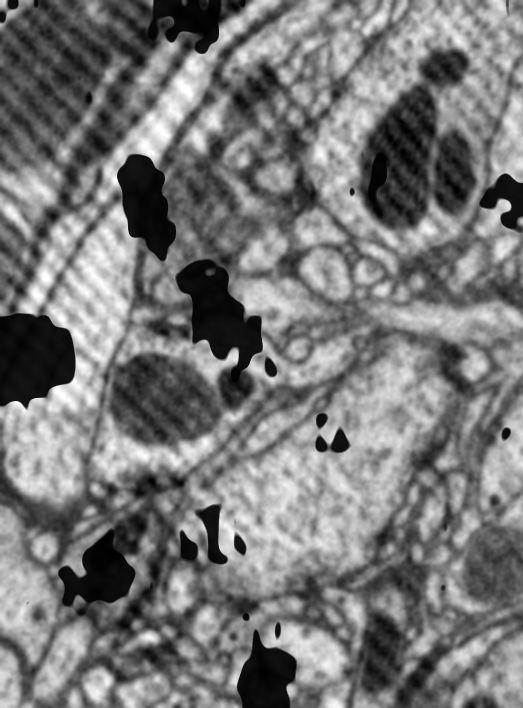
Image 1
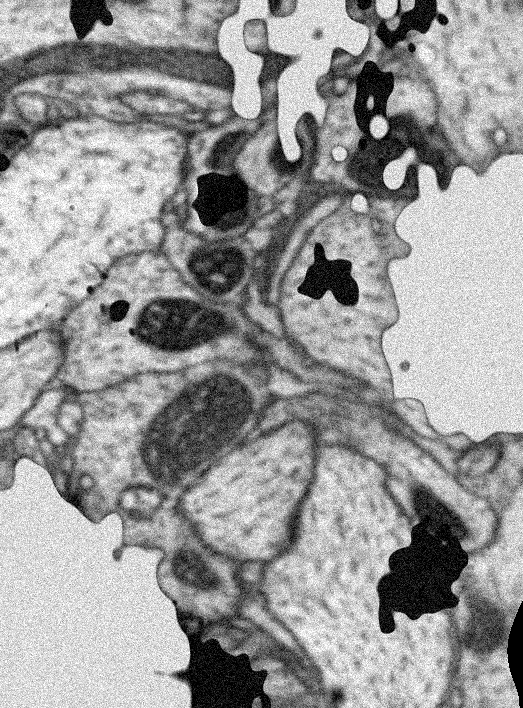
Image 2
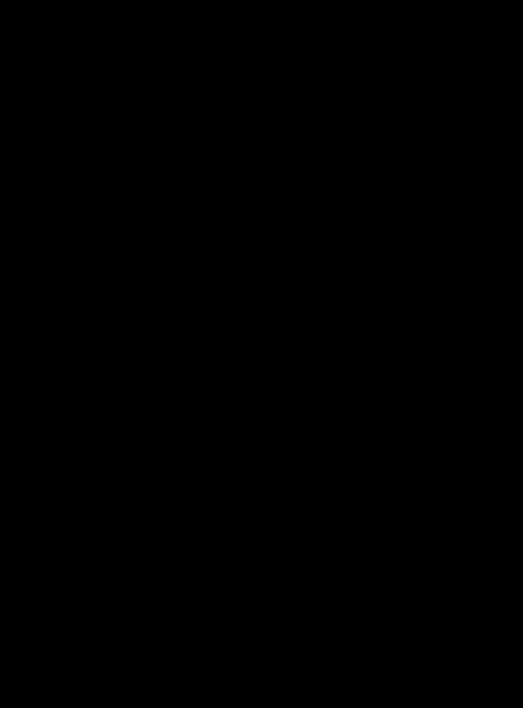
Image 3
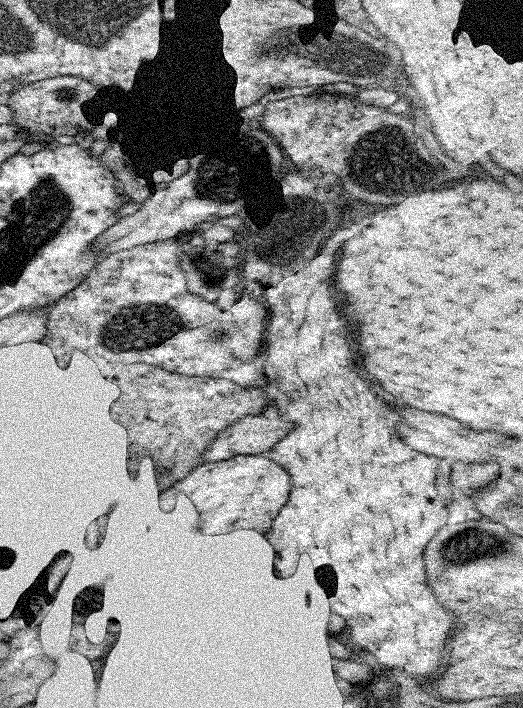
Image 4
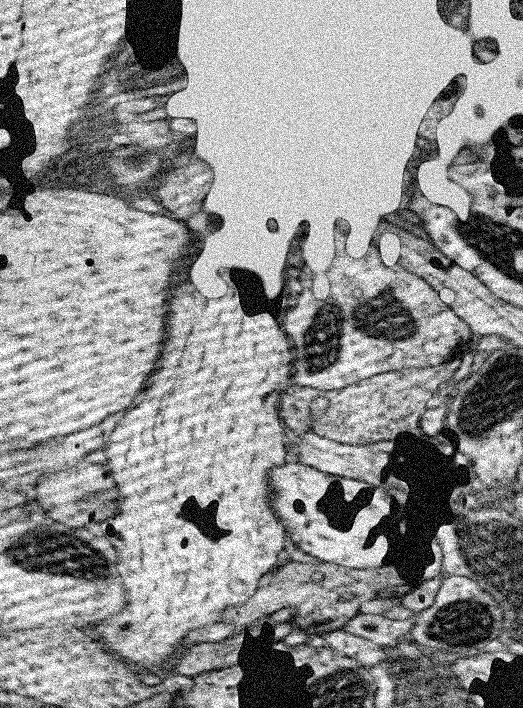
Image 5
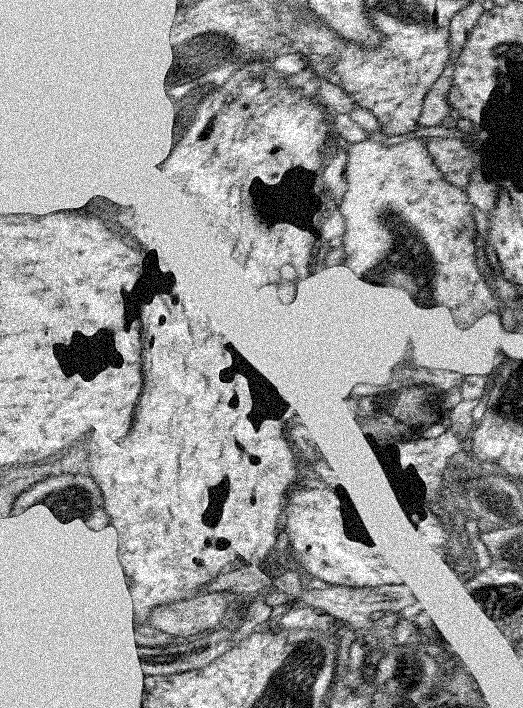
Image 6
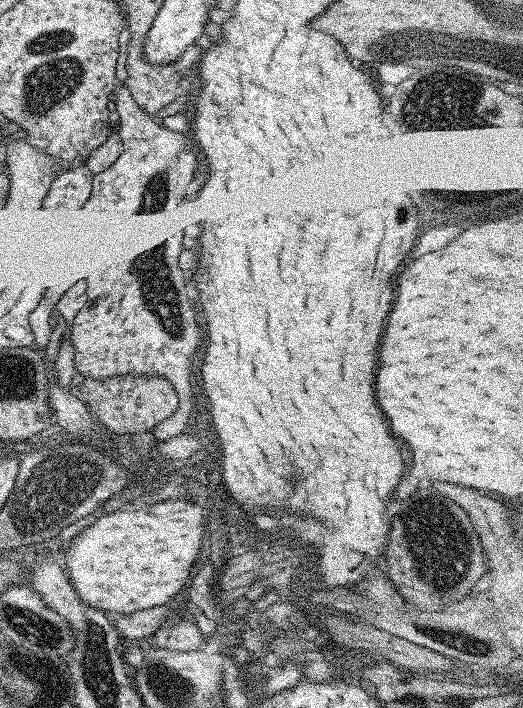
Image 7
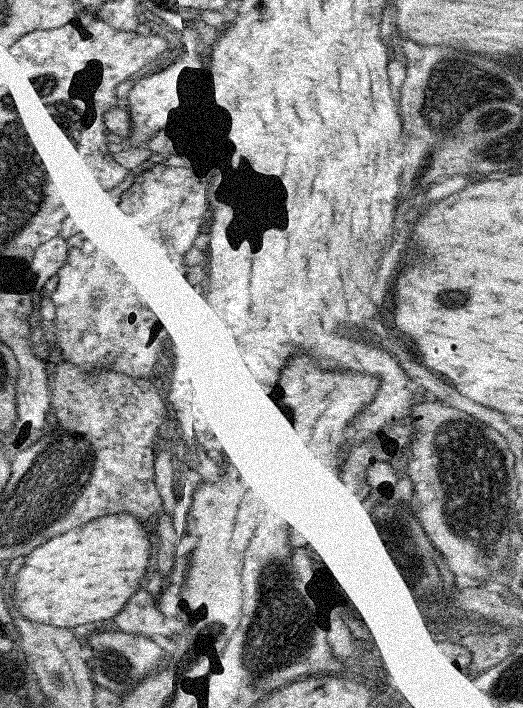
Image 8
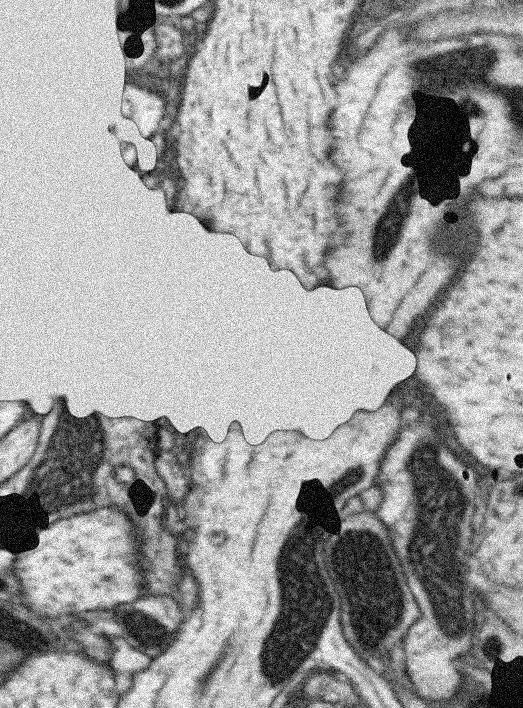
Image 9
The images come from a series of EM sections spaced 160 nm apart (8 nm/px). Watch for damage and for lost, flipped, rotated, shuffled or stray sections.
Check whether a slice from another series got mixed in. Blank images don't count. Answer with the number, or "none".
1

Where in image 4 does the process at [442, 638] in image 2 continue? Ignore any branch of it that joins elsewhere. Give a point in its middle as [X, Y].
[361, 506]

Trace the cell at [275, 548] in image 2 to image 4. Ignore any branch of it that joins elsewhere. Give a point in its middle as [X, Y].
[231, 503]

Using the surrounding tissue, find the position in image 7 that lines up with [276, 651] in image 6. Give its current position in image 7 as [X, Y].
[214, 679]

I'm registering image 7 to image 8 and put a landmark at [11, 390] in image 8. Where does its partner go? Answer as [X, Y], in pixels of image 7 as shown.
[30, 380]

